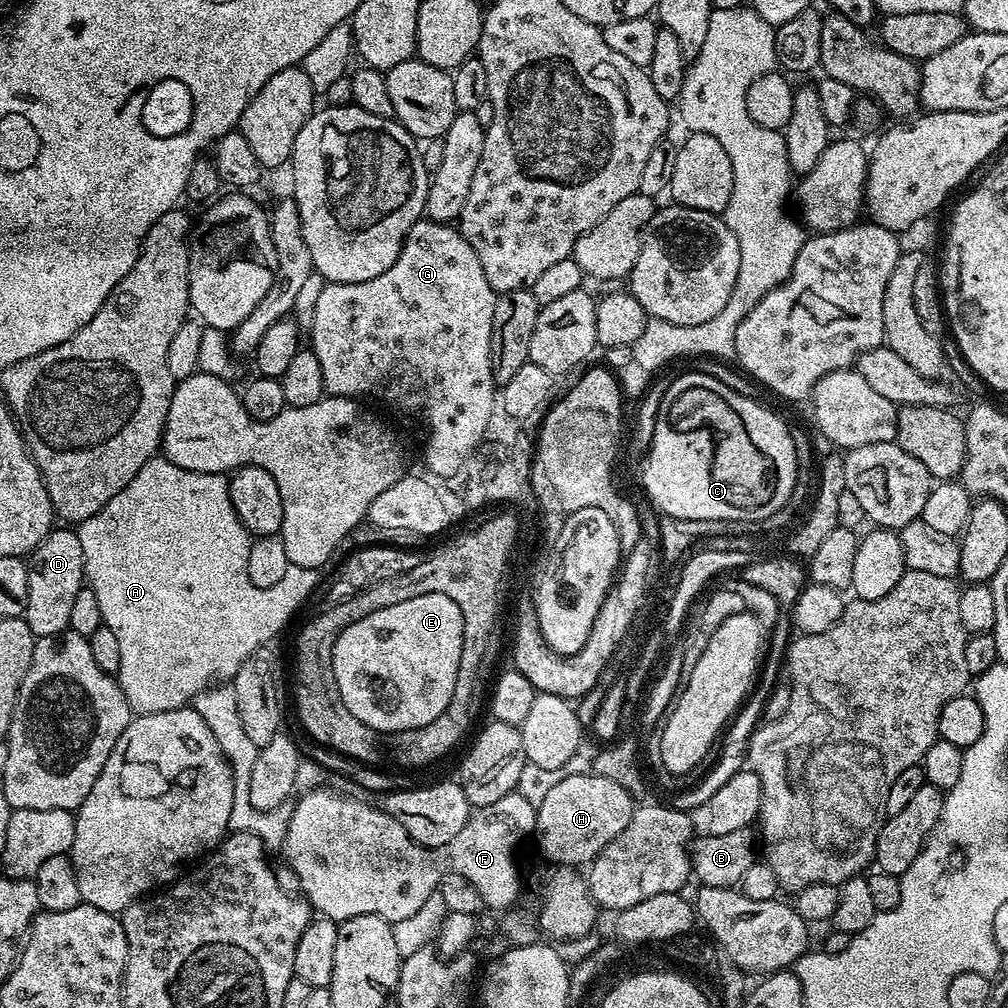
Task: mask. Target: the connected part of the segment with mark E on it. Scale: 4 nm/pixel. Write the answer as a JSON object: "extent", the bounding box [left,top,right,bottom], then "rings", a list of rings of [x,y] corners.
{"extent":[332,592,462,734],"rings":[[[429,592],[422,594],[421,597],[411,598],[408,602],[399,602],[398,605],[376,610],[359,619],[358,622],[346,626],[346,630],[342,630],[342,634],[338,634],[338,642],[334,642],[332,661],[334,662],[334,682],[338,682],[338,694],[342,694],[342,702],[346,702],[346,710],[350,710],[350,714],[354,714],[354,718],[358,718],[358,722],[370,726],[377,734],[384,734],[384,732],[391,734],[402,730],[424,728],[430,722],[434,722],[434,718],[438,718],[438,714],[442,714],[442,710],[446,710],[446,706],[450,706],[450,698],[454,694],[455,678],[458,675],[458,662],[462,658],[462,644],[462,612],[458,608],[458,602],[448,598],[445,593]]]}

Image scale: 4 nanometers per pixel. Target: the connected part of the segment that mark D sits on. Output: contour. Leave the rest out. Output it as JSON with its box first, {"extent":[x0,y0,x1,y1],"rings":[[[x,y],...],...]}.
{"extent":[22,527,86,636],"rings":[[[53,527],[47,538],[30,553],[27,565],[28,597],[22,618],[30,626],[33,636],[57,636],[68,628],[74,598],[86,584],[82,542],[78,542],[71,527]]]}

